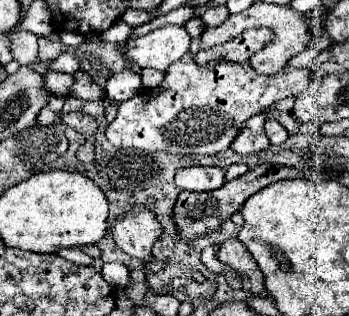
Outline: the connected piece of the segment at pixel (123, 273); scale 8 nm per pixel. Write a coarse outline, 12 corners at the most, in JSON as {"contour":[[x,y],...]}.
{"contour":[[120,262],[104,264],[102,276],[110,286],[124,288],[130,272]]}

